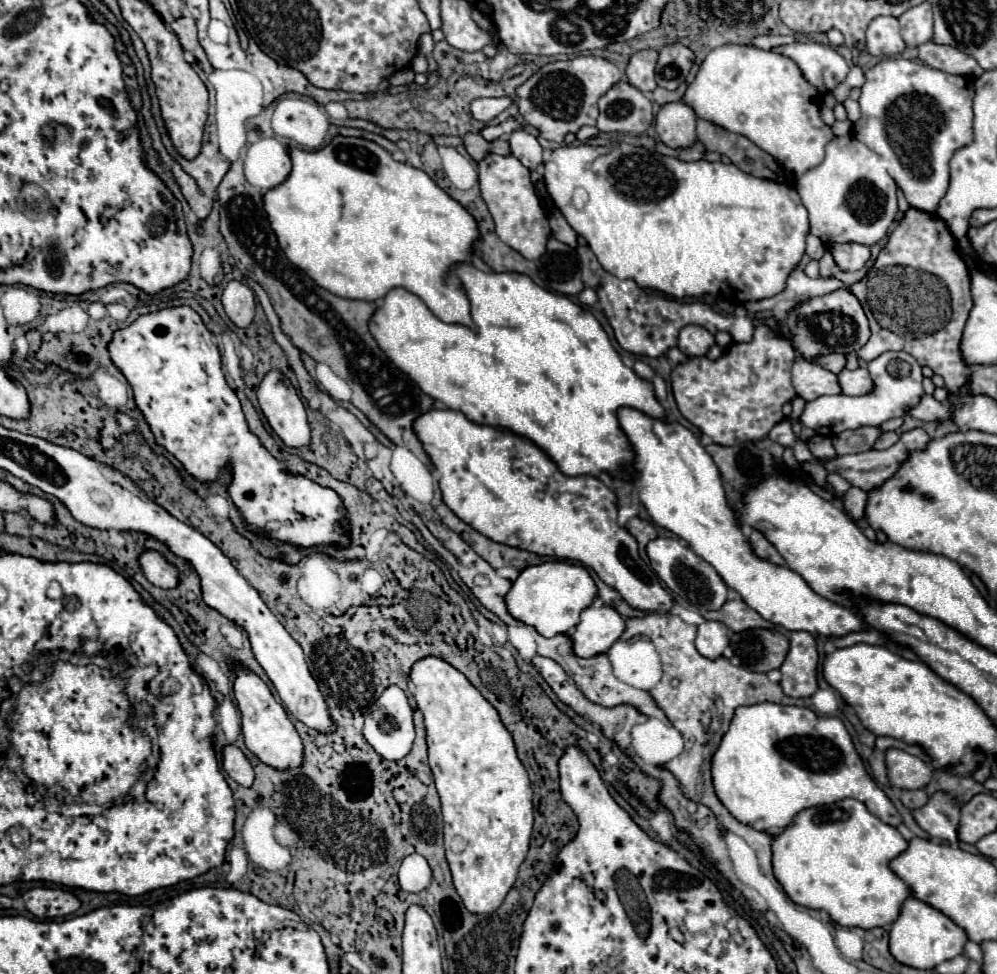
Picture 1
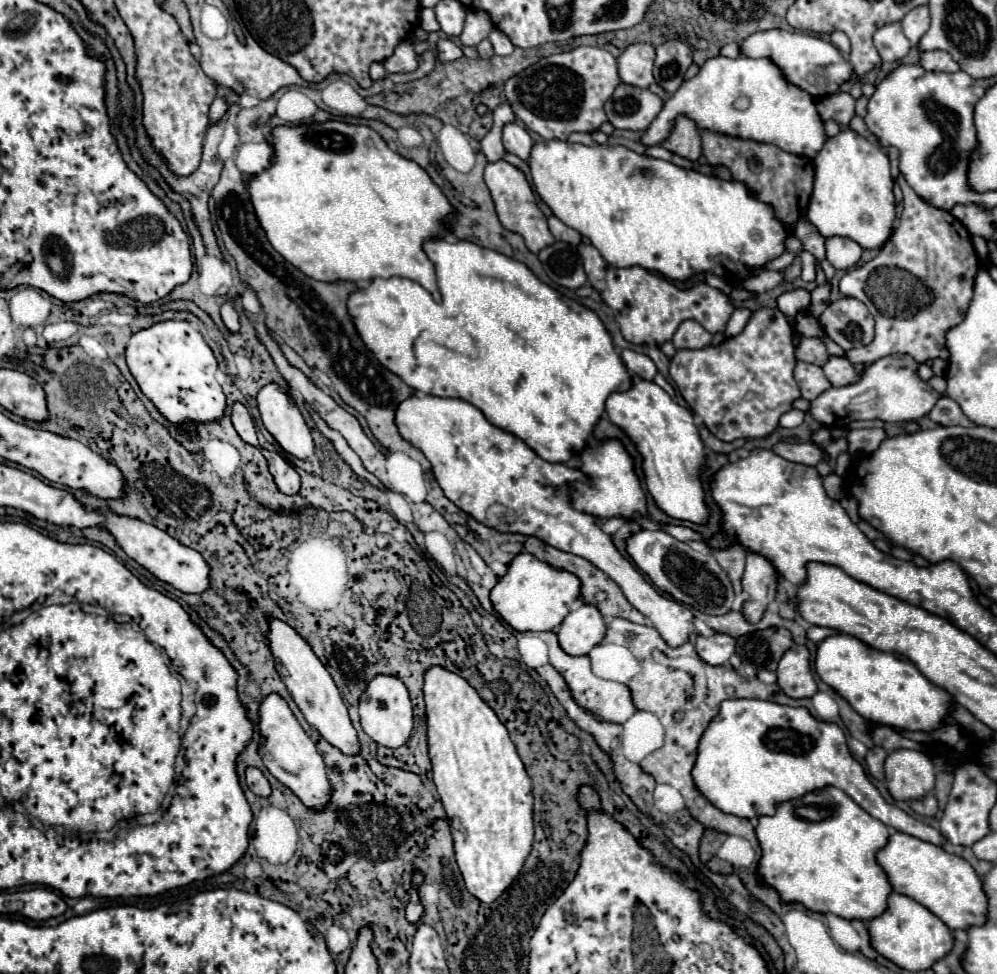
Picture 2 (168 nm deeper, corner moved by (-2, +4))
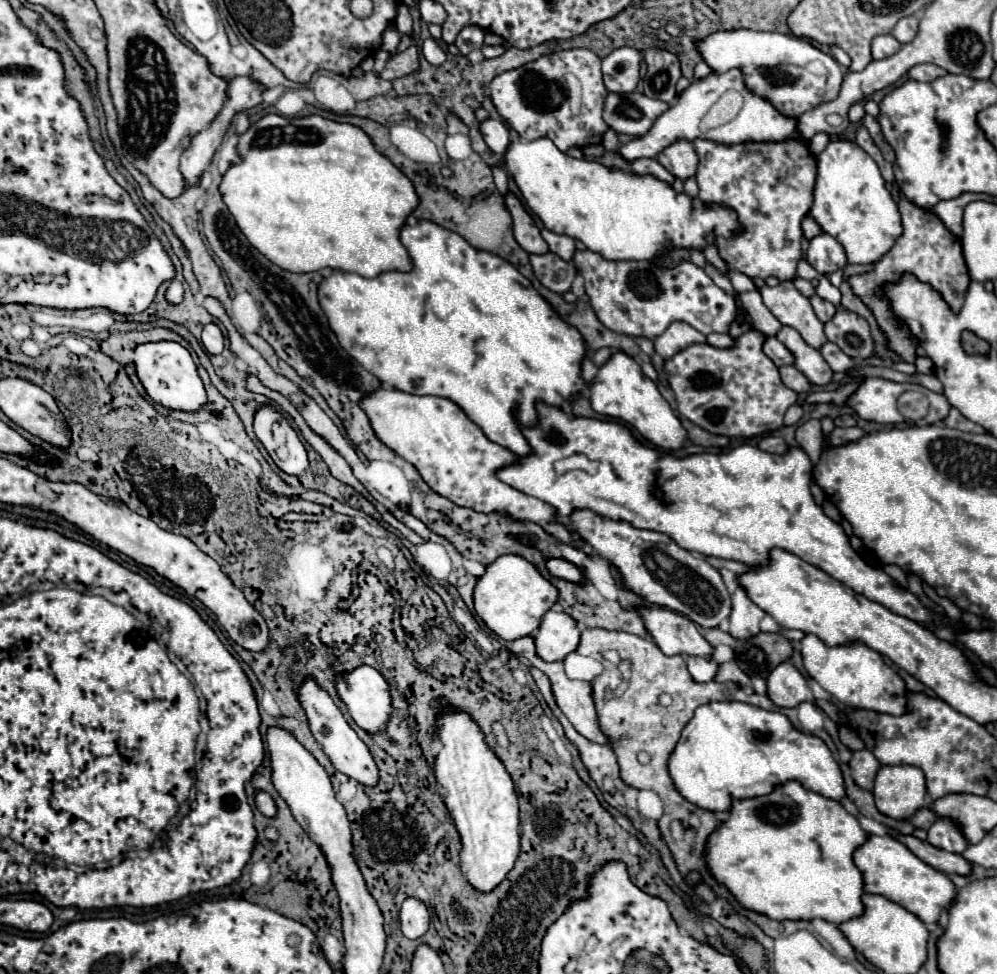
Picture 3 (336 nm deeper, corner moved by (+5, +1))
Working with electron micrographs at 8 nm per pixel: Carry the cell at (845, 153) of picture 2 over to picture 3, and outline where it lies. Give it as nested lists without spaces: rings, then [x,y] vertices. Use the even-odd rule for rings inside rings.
[[[837,140],[817,156],[819,172],[815,182],[815,202],[811,216],[817,220],[823,232],[831,234],[845,248],[847,262],[851,264],[875,264],[879,262],[901,236],[901,212],[891,192],[885,188],[885,180],[875,160],[859,148],[855,142]]]

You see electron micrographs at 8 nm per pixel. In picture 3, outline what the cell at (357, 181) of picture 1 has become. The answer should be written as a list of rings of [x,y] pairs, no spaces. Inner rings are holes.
[[[265,114],[239,136],[237,154],[241,160],[223,174],[219,190],[249,244],[273,264],[289,272],[337,268],[365,278],[389,270],[411,270],[409,254],[399,242],[399,228],[417,206],[415,188],[401,170],[375,150],[361,128],[321,116],[285,118]]]

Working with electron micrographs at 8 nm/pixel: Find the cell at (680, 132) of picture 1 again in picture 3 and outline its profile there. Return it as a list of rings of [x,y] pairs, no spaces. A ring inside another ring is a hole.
[[[679,140],[679,142],[667,146],[657,156],[657,162],[661,162],[679,180],[687,180],[687,178],[695,176],[695,170],[697,170],[697,154],[695,154],[691,142],[687,142],[687,140]]]

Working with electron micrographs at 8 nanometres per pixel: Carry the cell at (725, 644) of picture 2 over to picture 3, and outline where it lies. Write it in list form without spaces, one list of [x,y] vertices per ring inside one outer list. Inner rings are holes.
[[[683,656],[685,664],[689,668],[689,674],[695,682],[711,682],[715,672],[717,672],[717,664],[715,660],[705,660],[699,656]]]

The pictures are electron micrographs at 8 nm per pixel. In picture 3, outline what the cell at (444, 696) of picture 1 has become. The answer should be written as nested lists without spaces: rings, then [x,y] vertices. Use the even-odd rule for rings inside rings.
[[[445,708],[443,716],[437,720],[437,738],[443,748],[435,760],[435,776],[439,786],[445,790],[445,804],[461,836],[461,870],[471,886],[481,892],[491,892],[507,876],[519,856],[519,804],[513,780],[499,758],[489,750],[481,728],[469,718],[469,714]]]

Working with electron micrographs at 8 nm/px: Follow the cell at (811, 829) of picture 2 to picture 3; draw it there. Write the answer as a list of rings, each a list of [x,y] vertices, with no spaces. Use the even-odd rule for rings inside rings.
[[[785,782],[775,786],[765,796],[745,800],[733,798],[729,820],[717,826],[717,834],[709,834],[705,864],[711,876],[723,884],[747,910],[759,912],[773,920],[821,918],[841,924],[863,914],[863,876],[853,864],[853,850],[859,848],[865,840],[867,832],[837,800],[805,790],[799,782]]]

